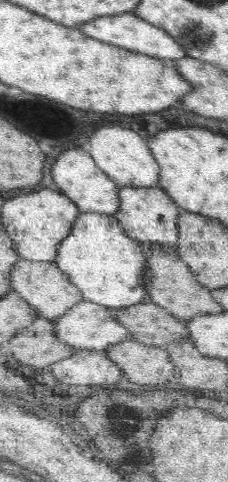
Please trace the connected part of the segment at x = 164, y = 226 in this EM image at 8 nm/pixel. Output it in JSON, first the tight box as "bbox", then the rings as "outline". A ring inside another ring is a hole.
{"bbox":[115,187,182,260],"outline":[[[121,187],[119,202],[119,210],[117,210],[115,216],[119,224],[126,230],[127,235],[138,241],[151,241],[155,246],[161,246],[161,244],[163,244],[163,246],[169,246],[169,248],[175,252],[175,256],[181,260],[178,254],[177,224],[179,214],[182,210],[161,187]]]}

